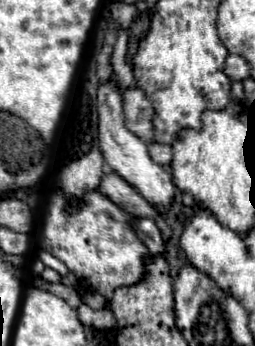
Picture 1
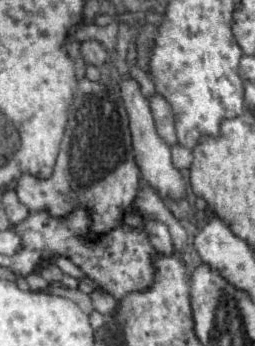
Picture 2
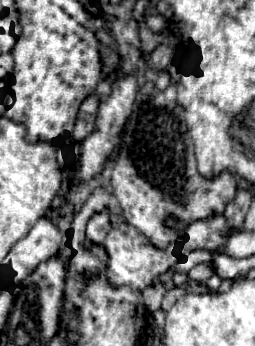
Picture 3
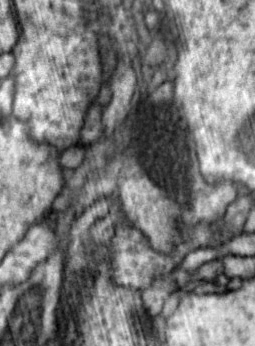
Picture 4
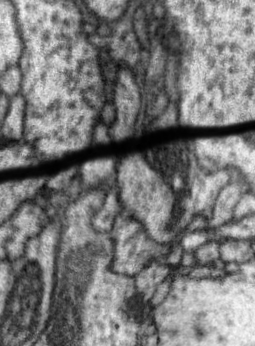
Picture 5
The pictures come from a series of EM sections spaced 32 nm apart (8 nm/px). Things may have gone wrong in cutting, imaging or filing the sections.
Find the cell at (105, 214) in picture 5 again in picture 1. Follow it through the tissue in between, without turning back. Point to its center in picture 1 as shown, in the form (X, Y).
(151, 237)

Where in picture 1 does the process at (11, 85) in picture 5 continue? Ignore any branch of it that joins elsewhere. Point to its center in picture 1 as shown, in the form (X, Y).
(237, 69)

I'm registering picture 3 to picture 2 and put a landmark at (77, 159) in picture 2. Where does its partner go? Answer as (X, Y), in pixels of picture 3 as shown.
(175, 163)

